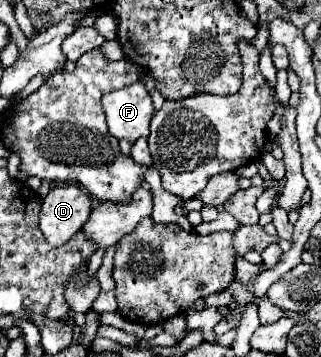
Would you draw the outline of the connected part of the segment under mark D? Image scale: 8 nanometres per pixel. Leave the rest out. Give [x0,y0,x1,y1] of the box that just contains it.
[39,184,93,246]

